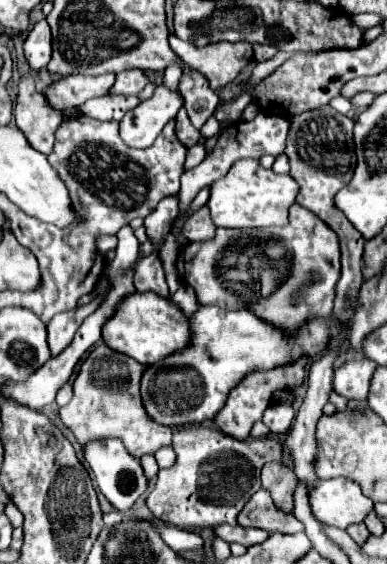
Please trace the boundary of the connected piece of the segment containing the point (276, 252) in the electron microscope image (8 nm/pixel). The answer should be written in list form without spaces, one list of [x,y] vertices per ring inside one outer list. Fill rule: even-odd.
[[[294,203],[288,211],[286,227],[216,231],[214,239],[202,243],[190,241],[182,247],[176,267],[184,283],[196,291],[200,305],[244,305],[254,315],[260,315],[260,319],[278,327],[284,335],[294,337],[304,323],[326,319],[332,313],[334,287],[340,279],[340,247],[336,233],[322,219]],[[236,267],[240,267],[240,271],[236,271]],[[268,269],[278,273],[278,277],[274,289],[264,293],[262,273]],[[230,275],[240,275],[240,289],[234,287]]]

